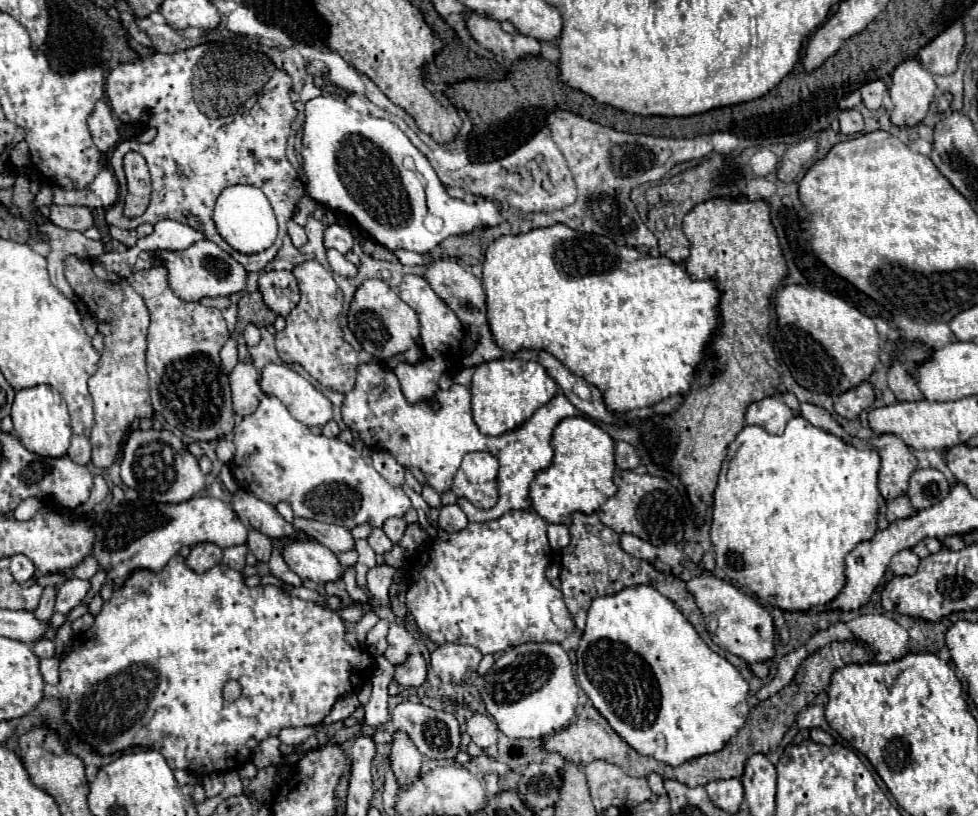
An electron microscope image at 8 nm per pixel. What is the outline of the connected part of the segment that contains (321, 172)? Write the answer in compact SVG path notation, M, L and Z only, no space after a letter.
M318 96L318 98L314 98L314 100L310 100L310 102L306 104L306 122L304 122L304 138L302 138L302 156L304 156L304 172L306 172L306 178L308 178L308 194L310 194L316 202L320 202L320 204L326 204L326 206L330 206L330 208L338 208L338 210L342 210L342 212L354 216L356 222L358 222L376 242L380 242L380 244L386 246L388 250L404 248L404 250L412 250L412 252L418 252L418 254L426 254L426 252L430 252L434 246L438 246L442 240L446 240L448 236L464 236L464 234L470 234L470 232L476 230L476 228L494 228L494 226L500 226L500 222L502 222L500 204L494 202L494 200L480 198L480 200L476 200L474 204L466 204L466 202L456 200L456 198L450 198L450 200L446 200L446 202L444 202L444 198L442 198L442 206L438 206L436 212L432 212L432 230L430 230L430 228L426 226L426 214L428 214L428 210L430 210L428 204L426 204L426 180L424 180L424 176L420 176L418 172L408 170L408 168L404 166L404 158L412 156L412 158L416 158L414 162L416 162L416 168L418 168L418 170L428 170L428 168L426 168L426 160L424 160L426 156L420 154L420 150L410 142L410 138L408 138L396 124L392 124L390 120L374 118L374 116L370 116L370 114L354 112L354 110L350 110L350 108L346 106L346 102L344 102L342 98Z

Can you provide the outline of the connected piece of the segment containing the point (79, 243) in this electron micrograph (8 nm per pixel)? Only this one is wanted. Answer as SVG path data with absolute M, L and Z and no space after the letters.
M44 222L42 224L42 232L48 234L50 238L50 246L52 252L48 254L48 272L50 272L50 282L54 282L54 286L58 290L62 290L62 294L70 300L76 300L72 288L68 286L66 278L64 278L64 268L62 268L62 260L68 254L78 254L78 258L86 258L86 260L94 260L98 256L104 254L102 242L94 242L88 240L82 232L76 230L62 230L58 226L54 226L52 222Z

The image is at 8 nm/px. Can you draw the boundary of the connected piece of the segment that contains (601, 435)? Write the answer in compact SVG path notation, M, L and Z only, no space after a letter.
M572 416L572 418L564 418L550 440L550 446L554 450L554 460L548 468L540 470L532 484L530 484L530 500L532 500L532 508L536 510L538 516L542 516L546 522L550 524L566 524L570 526L570 518L574 512L582 510L582 514L592 514L594 510L598 510L610 496L616 494L616 486L612 482L614 476L614 440L592 420L582 418L582 416Z

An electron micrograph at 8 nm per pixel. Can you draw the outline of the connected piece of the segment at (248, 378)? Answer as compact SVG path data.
M236 364L230 372L230 388L236 414L252 414L258 408L262 390L258 384L258 370L252 364Z

